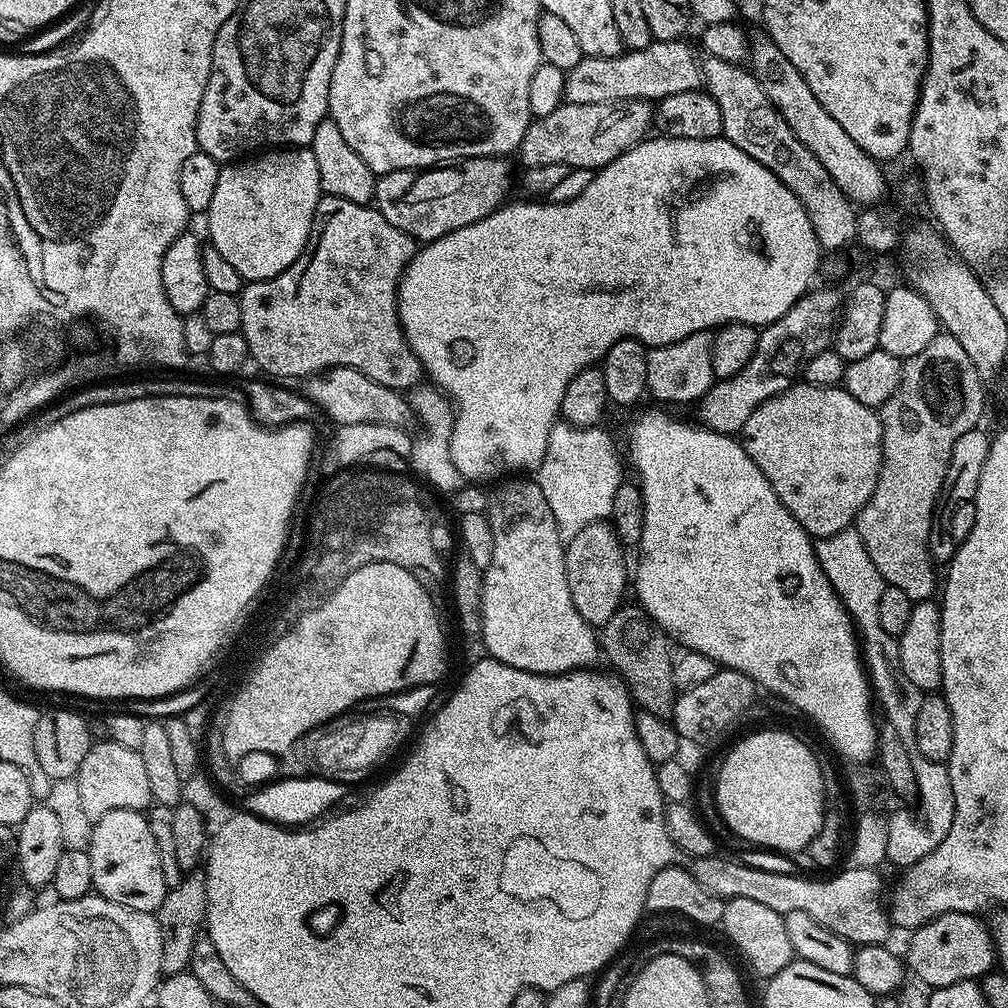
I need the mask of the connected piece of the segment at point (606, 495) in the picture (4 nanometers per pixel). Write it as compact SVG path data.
M564 420L557 421L551 428L546 455L540 463L536 481L552 509L559 536L565 544L572 541L583 527L592 525L595 521L607 521L611 517L615 491L625 479L614 440L602 429L600 426L578 428Z

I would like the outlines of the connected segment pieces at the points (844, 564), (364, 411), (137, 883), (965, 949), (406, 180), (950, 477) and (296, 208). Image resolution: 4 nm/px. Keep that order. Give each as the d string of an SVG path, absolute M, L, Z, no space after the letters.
M855 527L843 528L834 535L819 537L815 546L816 557L827 580L835 588L852 619L869 683L879 709L880 706L882 708L885 723L893 727L894 734L900 739L914 742L916 717L924 700L924 693L914 683L903 680L900 672L899 639L889 635L879 621L879 599L882 598L882 591L887 588L882 574L879 574L877 566L871 561Z
M327 368L324 372L315 372L313 376L303 377L303 395L307 396L321 413L324 412L333 420L333 425L342 424L381 424L382 426L394 426L404 428L407 420L413 419L412 406L407 399L404 400L395 388L387 388L362 374L353 368Z
M110 810L92 825L87 849L90 870L94 873L92 887L110 902L130 906L130 910L155 913L162 906L169 887L162 874L162 858L158 858L158 842L150 834L144 812Z
M947 912L941 916L935 916L933 920L915 929L911 933L912 941L908 944L908 956L906 955L906 968L912 972L924 984L929 984L929 989L945 988L954 982L963 980L979 981L997 967L996 947L992 941L992 933L989 925L980 921L979 915L971 912Z
M479 156L459 162L448 162L443 166L433 166L420 171L385 172L376 181L376 199L374 206L390 222L417 242L437 240L462 226L470 226L486 218L509 199L508 191L512 188L512 168L502 156Z
M983 427L970 429L954 446L954 454L950 458L950 466L946 474L944 491L940 493L940 503L932 517L932 533L928 539L928 549L932 551L933 561L947 562L962 546L962 542L970 534L974 526L976 513L976 491L978 478L982 474L982 466L986 462L986 454L992 445L989 433L983 432Z
M280 146L229 163L221 167L214 199L206 213L211 247L216 248L218 254L222 254L222 258L226 258L226 262L230 262L230 266L234 266L246 282L274 278L302 254L321 195L318 161L314 159L311 147Z

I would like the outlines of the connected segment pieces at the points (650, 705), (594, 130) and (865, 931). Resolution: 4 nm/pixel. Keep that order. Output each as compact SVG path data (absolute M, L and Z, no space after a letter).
M628 604L621 605L619 610L602 628L600 645L603 655L607 656L609 667L620 676L632 695L633 703L643 712L654 714L655 717L669 719L675 704L676 689L673 686L673 653L670 654L667 635L649 618L643 608Z
M646 100L582 104L565 102L553 113L535 117L528 124L518 149L518 157L521 165L527 168L566 165L572 170L580 168L594 172L645 139L653 122L654 108Z
M700 858L695 861L696 868L694 867L694 875L696 881L707 890L710 894L714 894L720 900L725 902L733 900L734 898L751 898L753 902L759 902L765 906L770 906L770 910L778 910L778 914L784 917L786 914L790 914L794 910L802 910L806 914L810 914L810 918L814 918L814 922L818 922L822 926L826 926L826 930L830 930L834 934L838 934L847 940L849 944L853 946L859 946L862 944L884 944L887 941L888 928L890 929L890 912L886 907L886 896L884 900L884 884L880 881L880 872L875 868L854 868L851 866L845 867L845 872L840 872L837 876L832 876L829 880L807 880L804 876L791 876L788 872L771 872L768 868L751 868L748 864L739 864L736 860L716 860L717 858Z

